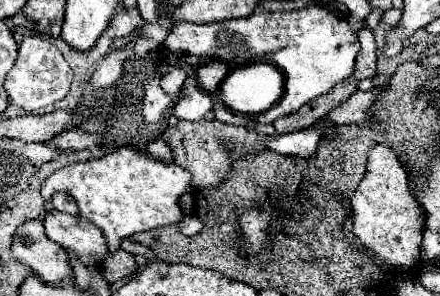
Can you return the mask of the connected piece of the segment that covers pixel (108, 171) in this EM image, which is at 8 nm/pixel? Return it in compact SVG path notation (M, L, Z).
M119 147L105 157L87 159L85 163L71 163L57 169L45 179L41 193L69 193L77 201L79 213L99 225L109 241L109 251L115 253L121 239L131 237L131 233L179 223L183 213L177 201L189 187L191 175L185 167L155 159L133 147Z

